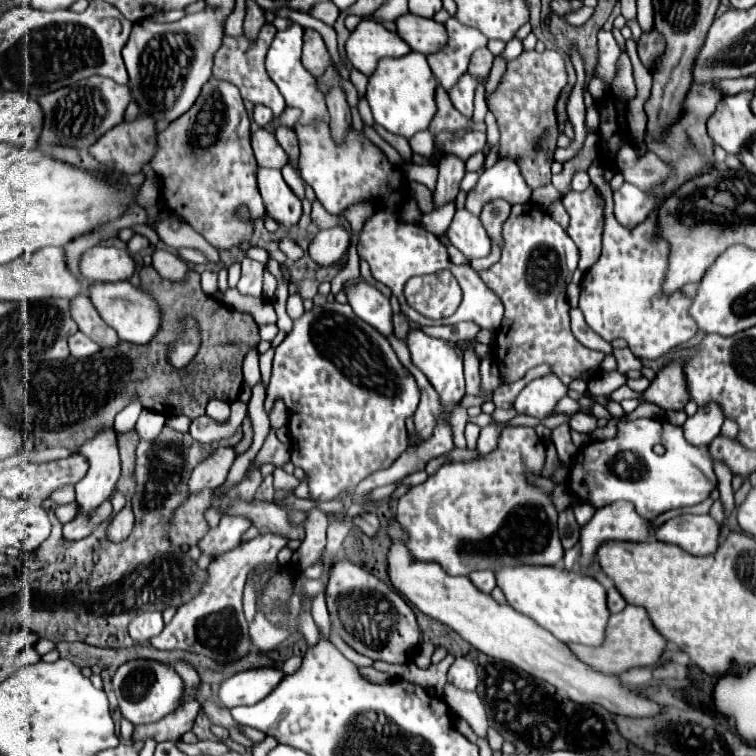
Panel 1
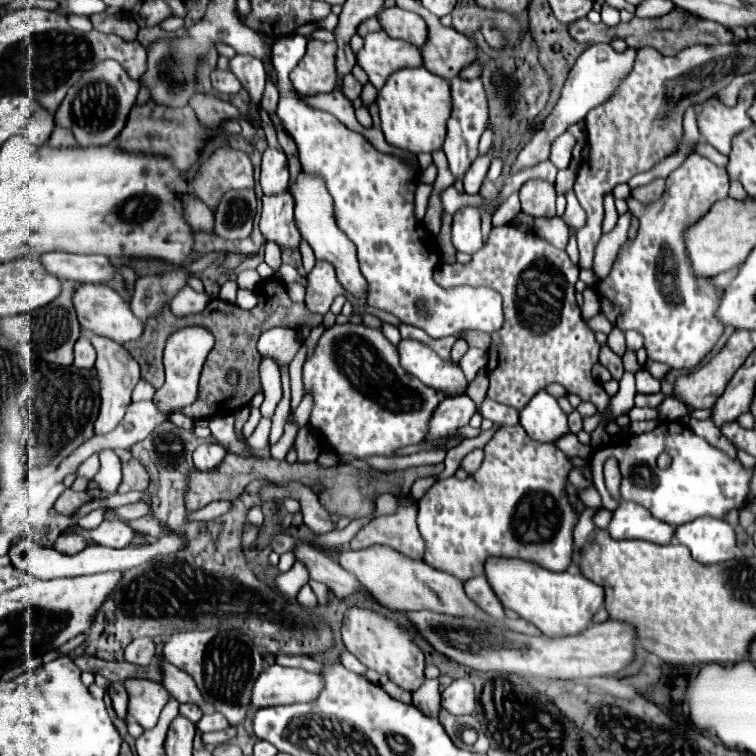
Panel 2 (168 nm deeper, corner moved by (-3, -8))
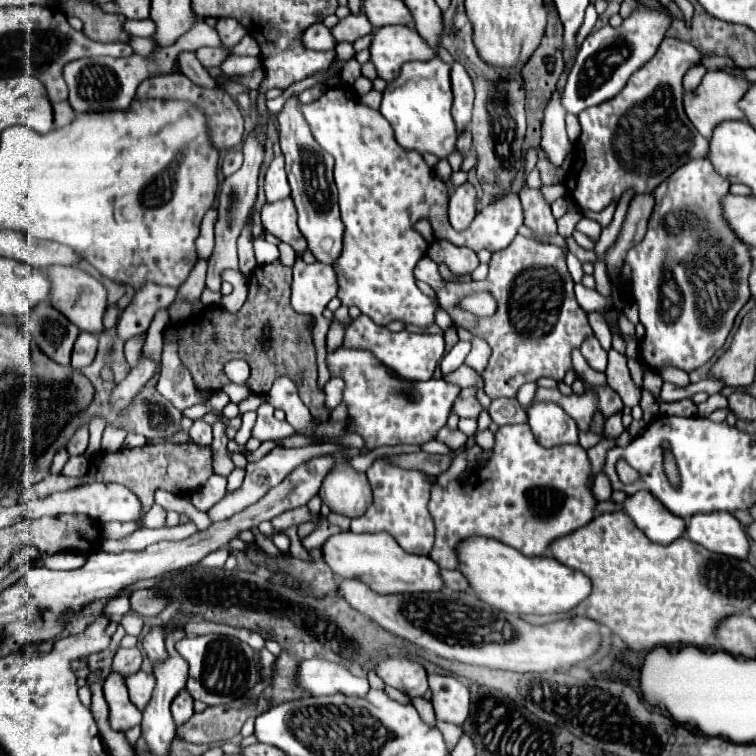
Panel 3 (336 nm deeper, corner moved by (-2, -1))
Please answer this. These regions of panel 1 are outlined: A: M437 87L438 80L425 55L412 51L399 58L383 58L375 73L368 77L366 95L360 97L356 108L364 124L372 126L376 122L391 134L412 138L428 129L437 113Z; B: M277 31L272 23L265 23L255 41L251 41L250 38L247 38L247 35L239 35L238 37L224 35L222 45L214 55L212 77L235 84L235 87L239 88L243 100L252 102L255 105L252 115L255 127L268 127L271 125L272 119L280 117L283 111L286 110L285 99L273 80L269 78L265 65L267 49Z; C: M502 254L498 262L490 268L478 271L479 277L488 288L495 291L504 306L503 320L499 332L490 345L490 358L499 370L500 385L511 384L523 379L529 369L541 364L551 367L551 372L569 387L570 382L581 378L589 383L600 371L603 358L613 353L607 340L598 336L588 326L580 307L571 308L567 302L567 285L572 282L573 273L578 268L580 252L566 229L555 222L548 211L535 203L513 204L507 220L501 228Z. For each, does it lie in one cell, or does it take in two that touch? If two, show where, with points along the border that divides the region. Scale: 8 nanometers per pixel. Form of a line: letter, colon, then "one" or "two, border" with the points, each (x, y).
A: two, border (366, 95), (365, 98), (374, 122)
B: two, border (255, 105), (258, 103), (266, 105), (272, 111), (274, 118)
C: two, border (572, 308), (569, 311), (572, 334), (586, 347), (600, 351), (605, 355)

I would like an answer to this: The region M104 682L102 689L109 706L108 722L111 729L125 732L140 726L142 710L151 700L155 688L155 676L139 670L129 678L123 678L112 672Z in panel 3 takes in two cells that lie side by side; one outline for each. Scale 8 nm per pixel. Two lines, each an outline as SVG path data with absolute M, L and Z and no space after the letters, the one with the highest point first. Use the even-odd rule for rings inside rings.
M139 670L134 675L130 675L129 678L125 678L125 683L129 699L137 706L137 709L145 709L155 688L155 676L152 673Z
M117 673L108 675L102 685L103 694L109 706L108 722L114 731L125 732L140 726L142 710L129 699L125 678Z

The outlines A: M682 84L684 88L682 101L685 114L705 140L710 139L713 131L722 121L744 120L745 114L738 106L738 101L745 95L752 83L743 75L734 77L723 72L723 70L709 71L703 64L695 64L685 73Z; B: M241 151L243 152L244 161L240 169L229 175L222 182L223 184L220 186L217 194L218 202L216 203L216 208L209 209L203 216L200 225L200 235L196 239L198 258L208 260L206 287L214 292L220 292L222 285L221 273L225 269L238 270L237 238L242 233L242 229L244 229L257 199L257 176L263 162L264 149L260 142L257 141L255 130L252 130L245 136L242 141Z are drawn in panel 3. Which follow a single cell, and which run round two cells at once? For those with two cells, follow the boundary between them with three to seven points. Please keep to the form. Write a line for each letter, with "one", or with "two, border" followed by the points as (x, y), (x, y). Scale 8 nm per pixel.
A: two, border (707, 70), (694, 88), (684, 90)
B: two, border (216, 208), (217, 218), (213, 226), (213, 248), (208, 259)

